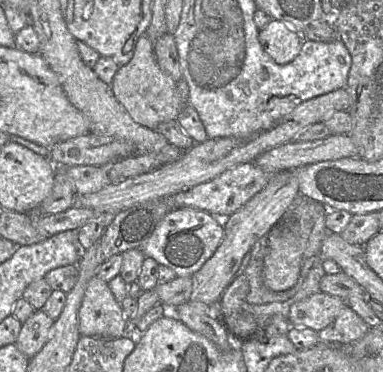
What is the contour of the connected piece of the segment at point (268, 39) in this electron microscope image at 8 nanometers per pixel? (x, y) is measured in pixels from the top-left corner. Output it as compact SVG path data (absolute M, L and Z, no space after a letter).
M272 19L259 30L258 39L268 56L277 64L288 64L301 51L303 38L285 22Z

